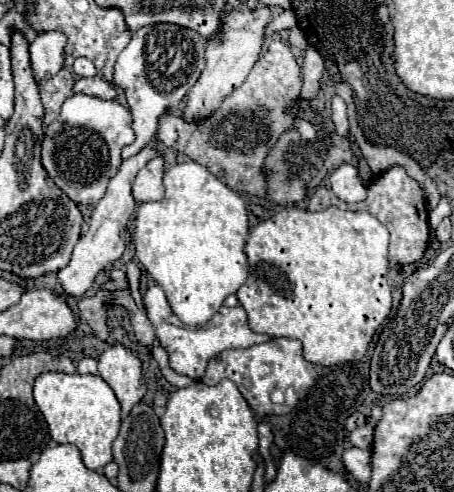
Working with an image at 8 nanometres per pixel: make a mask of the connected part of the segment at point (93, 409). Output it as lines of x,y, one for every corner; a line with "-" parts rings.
41,373
35,379
33,393
53,441
73,443
81,451
87,469
101,471
109,461
113,461
111,443
119,433
121,407
111,387
99,375

